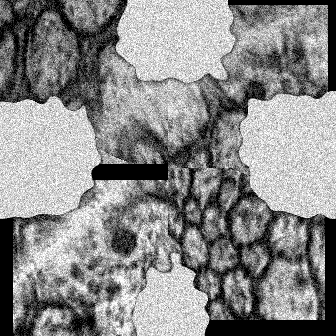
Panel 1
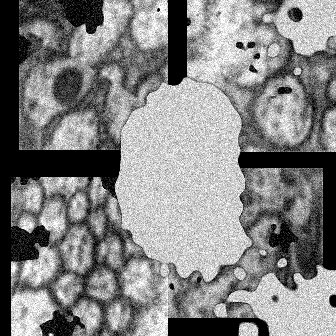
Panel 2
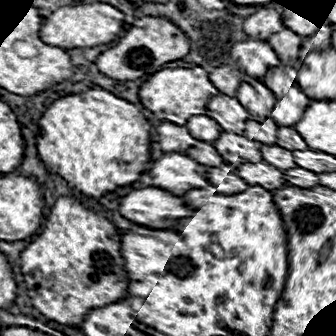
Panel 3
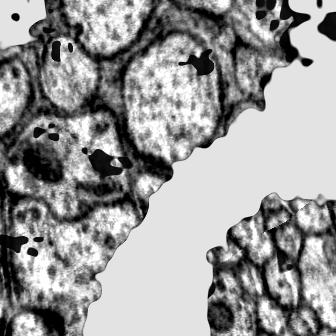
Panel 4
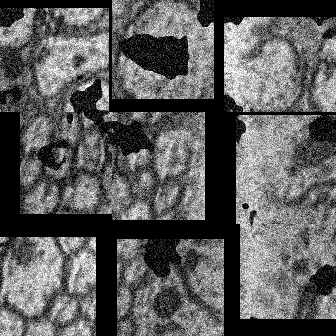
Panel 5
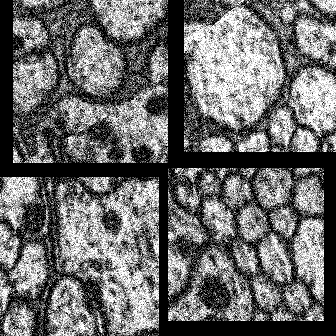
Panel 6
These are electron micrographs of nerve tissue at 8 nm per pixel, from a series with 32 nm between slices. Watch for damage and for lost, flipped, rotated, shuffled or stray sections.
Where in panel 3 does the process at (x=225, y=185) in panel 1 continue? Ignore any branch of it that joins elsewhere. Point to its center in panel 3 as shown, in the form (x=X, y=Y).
(x=200, y=152)

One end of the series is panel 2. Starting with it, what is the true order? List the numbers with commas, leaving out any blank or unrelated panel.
2, 3, 1, 6, 5, 4

